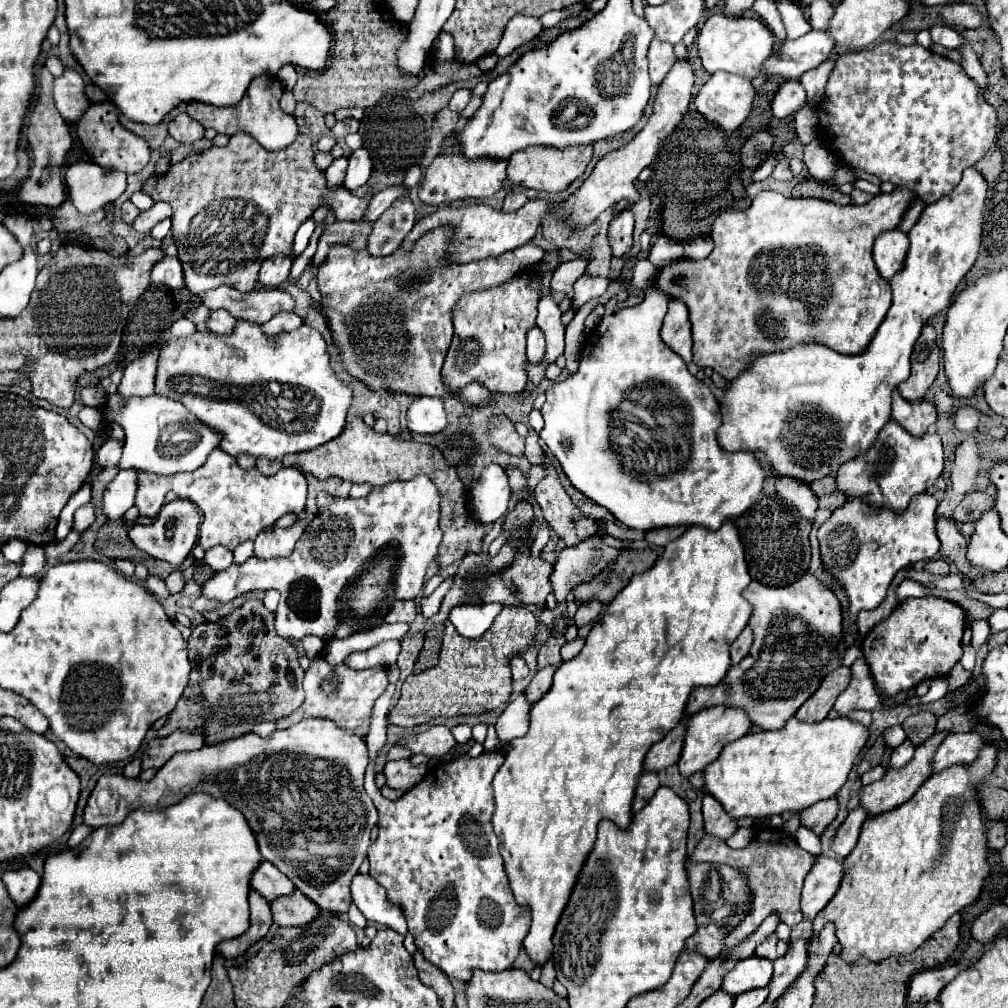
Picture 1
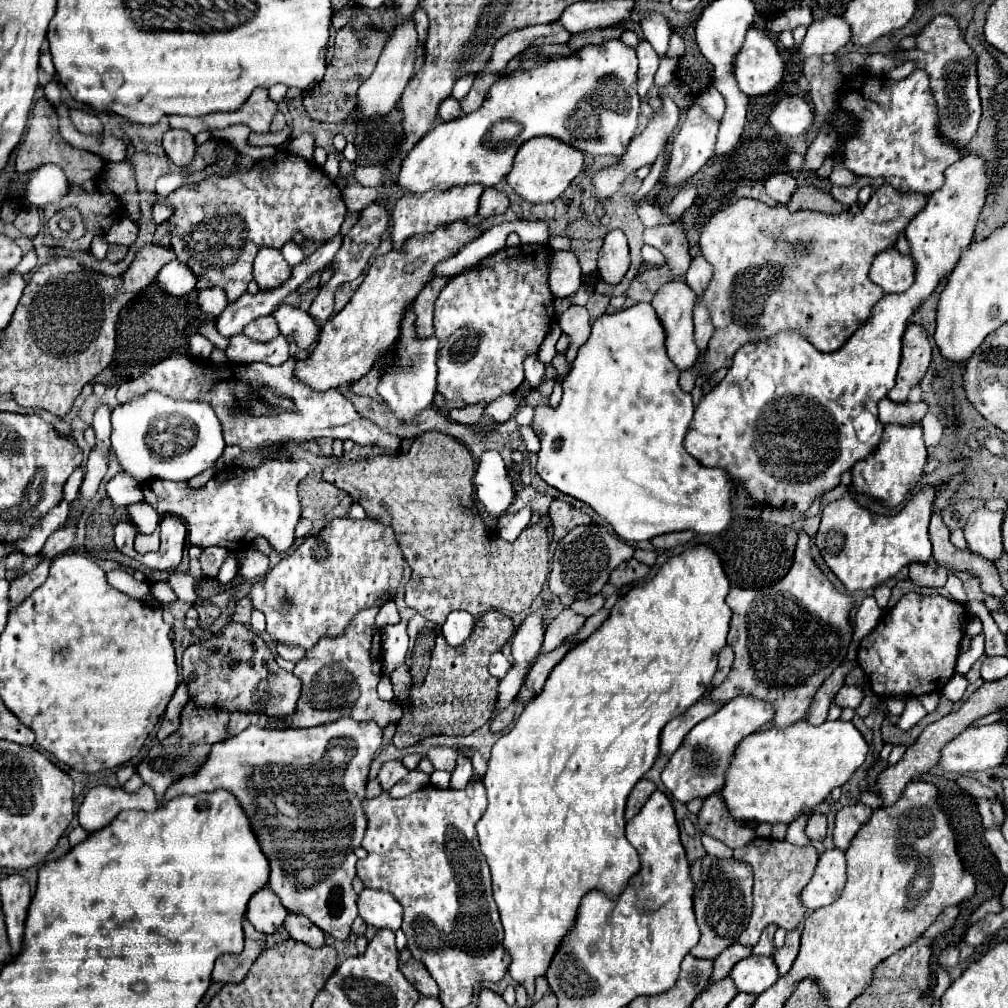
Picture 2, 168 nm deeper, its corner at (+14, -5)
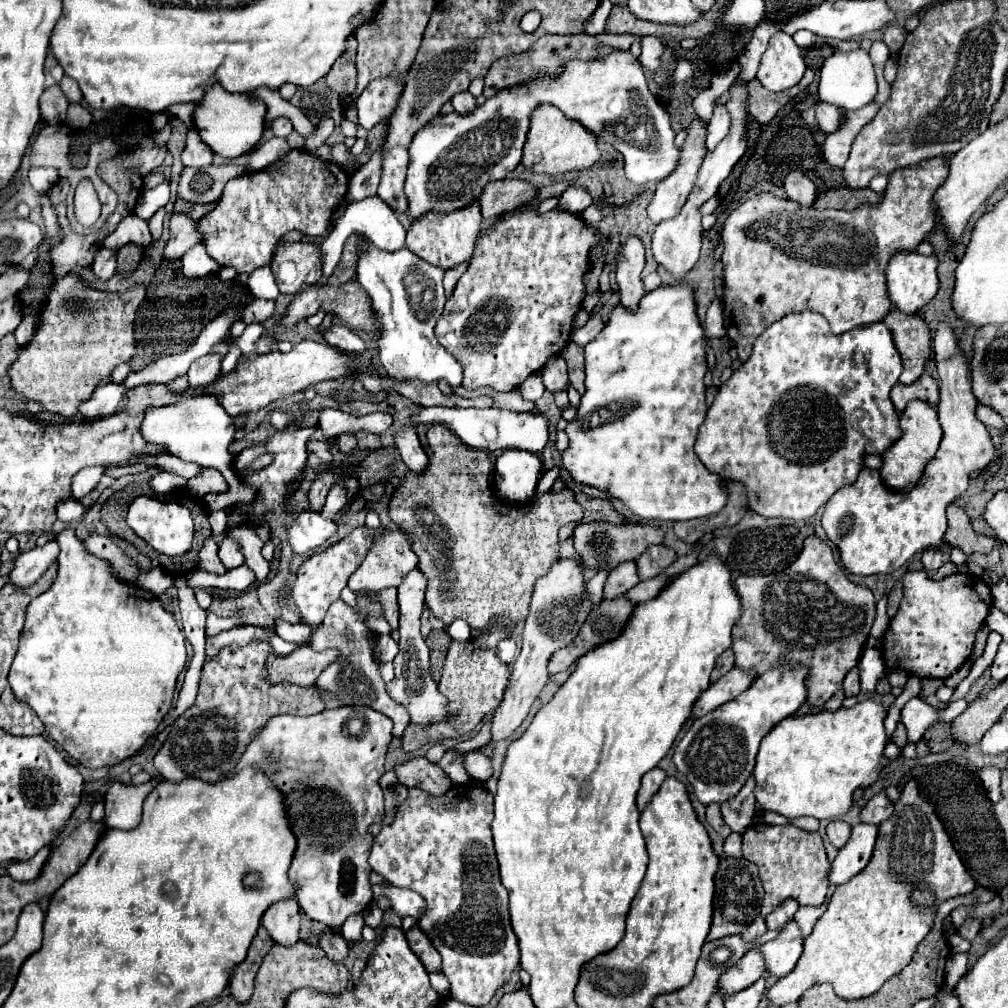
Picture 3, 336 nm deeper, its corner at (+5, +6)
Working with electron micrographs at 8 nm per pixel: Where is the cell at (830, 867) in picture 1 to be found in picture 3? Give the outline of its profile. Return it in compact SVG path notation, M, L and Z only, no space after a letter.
M857 824L853 826L849 844L845 848L839 850L837 858L831 864L831 872L829 872L829 882L833 886L845 884L847 880L851 880L853 876L857 876L869 862L871 854L873 854L873 846L877 840L877 824Z

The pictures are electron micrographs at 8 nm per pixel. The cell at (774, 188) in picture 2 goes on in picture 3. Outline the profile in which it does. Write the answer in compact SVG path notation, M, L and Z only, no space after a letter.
M793 170L791 174L787 174L783 188L785 188L789 200L799 202L805 208L811 208L815 198L817 198L815 184L803 172L799 172L799 170Z

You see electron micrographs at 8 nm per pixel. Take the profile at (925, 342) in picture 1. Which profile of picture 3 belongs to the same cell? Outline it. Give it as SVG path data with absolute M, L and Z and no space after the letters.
M893 308L883 320L893 336L895 348L903 360L901 384L913 384L925 370L925 362L931 356L931 332L923 318L913 314L903 314Z

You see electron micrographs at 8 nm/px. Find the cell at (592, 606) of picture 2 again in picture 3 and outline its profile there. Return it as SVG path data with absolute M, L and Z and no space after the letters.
M631 560L631 562L625 562L625 564L619 564L611 570L607 582L605 582L605 592L603 592L603 598L617 598L619 594L625 594L629 592L635 584L639 582L639 576L637 576L637 564Z

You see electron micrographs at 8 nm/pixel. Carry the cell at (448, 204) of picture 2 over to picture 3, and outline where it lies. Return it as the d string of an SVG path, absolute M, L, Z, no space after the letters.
M469 204L469 208L463 208L461 212L451 212L449 216L421 216L421 220L415 220L411 224L411 230L407 232L407 248L421 260L449 270L473 258L475 240L481 232L481 220L483 216L479 204Z

